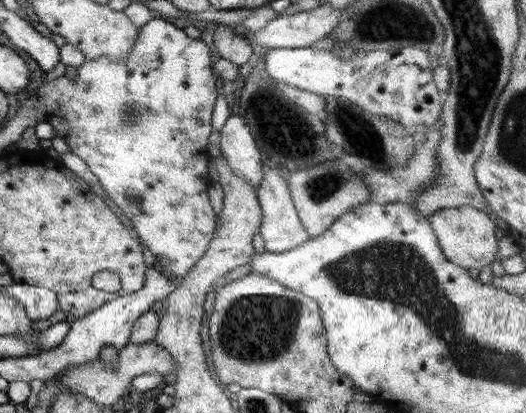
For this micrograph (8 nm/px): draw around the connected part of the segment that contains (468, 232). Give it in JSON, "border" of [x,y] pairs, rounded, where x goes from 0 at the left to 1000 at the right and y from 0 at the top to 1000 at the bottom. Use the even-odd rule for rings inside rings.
{"border":[[[873,499],[823,513],[812,525],[819,557],[827,564],[831,588],[846,627],[888,654],[914,654],[933,634],[947,630],[945,579],[937,569],[939,542],[920,513],[895,499]]]}

